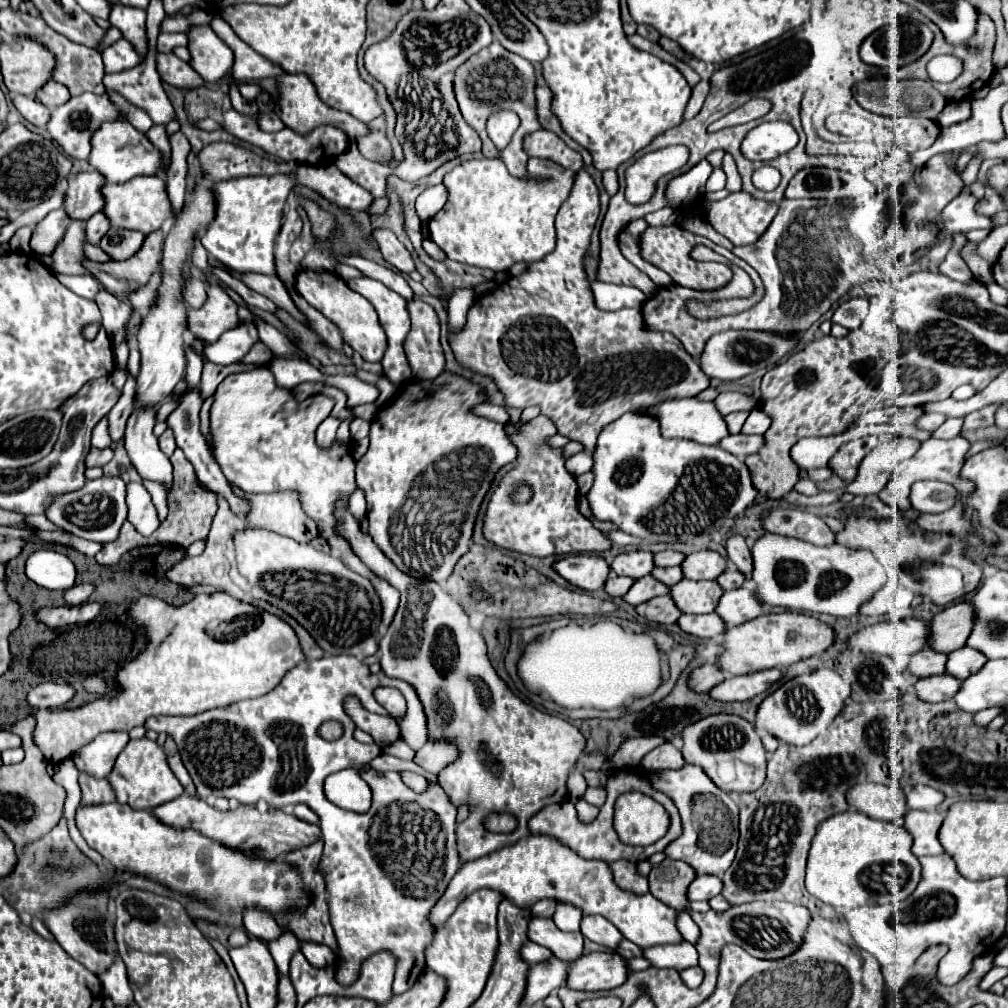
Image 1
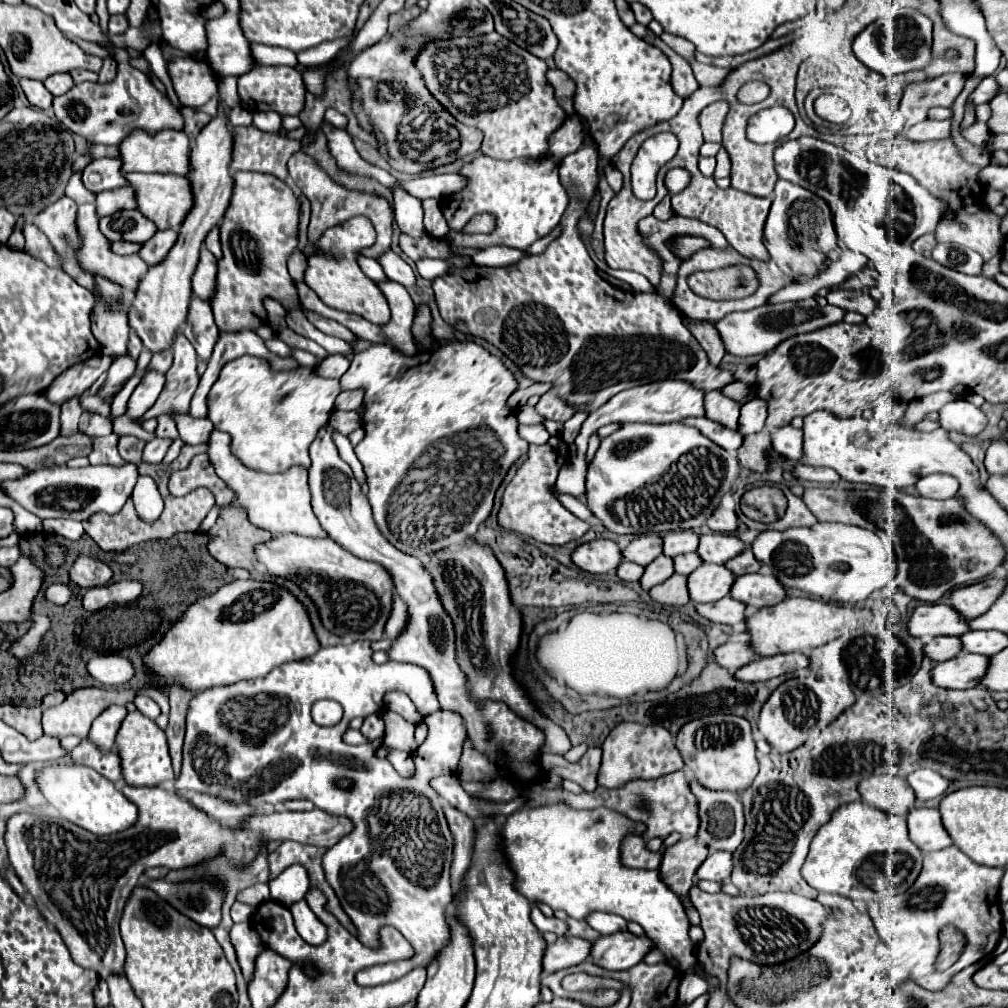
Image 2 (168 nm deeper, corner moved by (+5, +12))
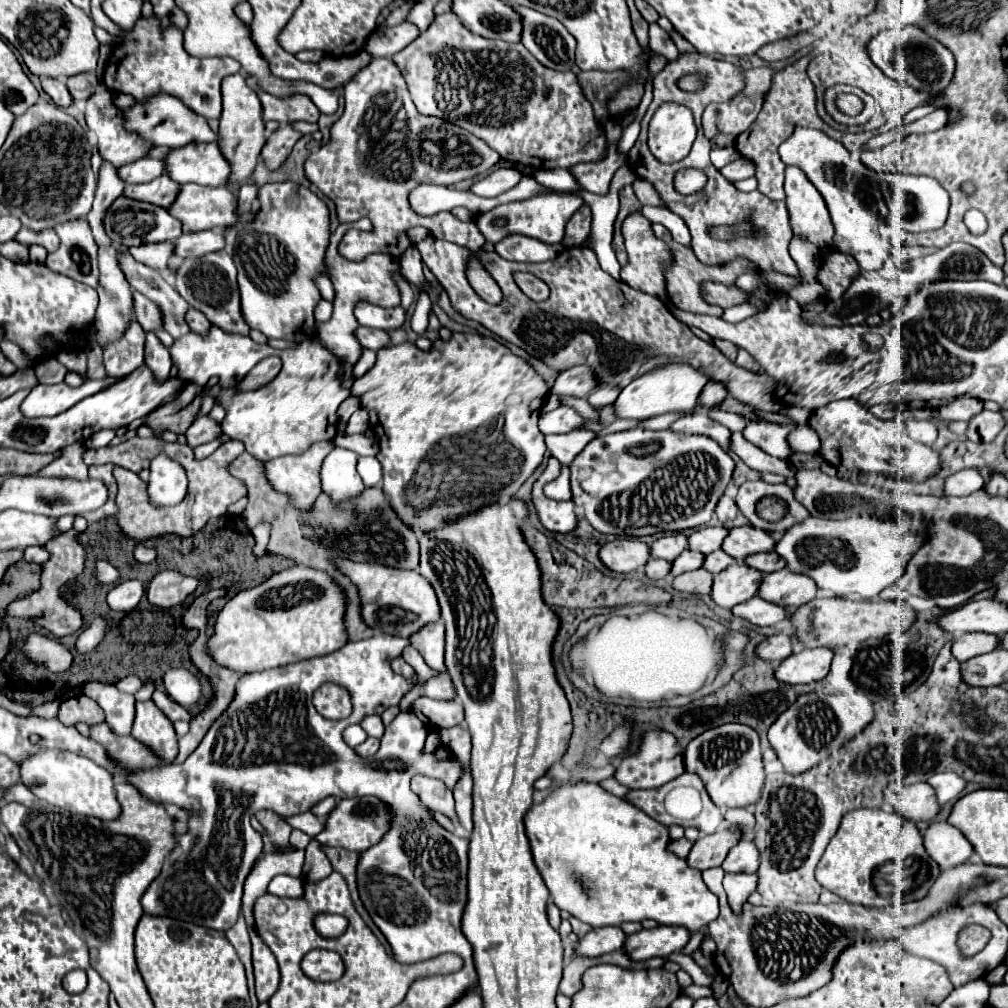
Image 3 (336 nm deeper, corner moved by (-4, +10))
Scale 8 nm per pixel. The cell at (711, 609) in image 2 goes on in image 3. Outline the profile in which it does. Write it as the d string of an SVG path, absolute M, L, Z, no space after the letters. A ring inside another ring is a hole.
M754 596L748 602L742 602L740 606L734 606L732 612L734 612L734 616L746 618L756 626L772 626L776 622L782 622L782 620L790 618L790 614L792 614L790 608L772 604L768 600L762 600L760 596Z

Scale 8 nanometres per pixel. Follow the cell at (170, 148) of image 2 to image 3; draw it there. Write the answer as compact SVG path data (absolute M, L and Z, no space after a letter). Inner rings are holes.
M192 144L176 148L168 154L168 176L176 178L180 184L200 184L200 186L228 186L230 182L230 162L222 156L216 144Z

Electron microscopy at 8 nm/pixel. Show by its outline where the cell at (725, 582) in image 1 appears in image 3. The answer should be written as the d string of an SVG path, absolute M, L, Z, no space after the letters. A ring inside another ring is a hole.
M762 552L762 554L753 554L748 556L744 562L752 568L760 570L764 574L778 571L784 565L783 559L776 552Z

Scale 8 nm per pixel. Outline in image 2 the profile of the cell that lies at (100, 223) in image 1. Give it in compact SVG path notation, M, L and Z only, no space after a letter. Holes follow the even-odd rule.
M123 186L123 188L115 188L115 190L107 190L107 192L99 192L95 198L95 206L97 206L97 216L111 216L119 210L131 210L135 208L135 198L129 190L131 186Z

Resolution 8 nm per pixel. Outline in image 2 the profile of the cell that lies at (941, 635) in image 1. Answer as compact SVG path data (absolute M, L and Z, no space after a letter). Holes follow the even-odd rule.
M985 578L981 582L975 582L971 586L957 588L949 594L947 604L955 608L963 620L973 620L987 612L987 608L997 600L999 592L1003 592L1003 584L1007 584L1007 578Z

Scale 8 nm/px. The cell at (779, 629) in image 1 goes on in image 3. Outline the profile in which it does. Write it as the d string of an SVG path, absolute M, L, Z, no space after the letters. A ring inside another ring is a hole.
M816 598L806 606L800 606L792 614L792 622L796 626L796 638L804 636L806 648L818 646L844 646L852 640L866 638L882 638L892 630L908 632L916 622L916 612L904 600L844 600L844 598Z

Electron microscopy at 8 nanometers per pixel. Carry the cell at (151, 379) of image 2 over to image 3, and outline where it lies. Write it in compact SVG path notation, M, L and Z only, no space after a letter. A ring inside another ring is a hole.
M154 332L146 334L146 344L144 344L144 364L156 374L156 378L164 380L170 376L170 366L172 358L168 348L156 338Z

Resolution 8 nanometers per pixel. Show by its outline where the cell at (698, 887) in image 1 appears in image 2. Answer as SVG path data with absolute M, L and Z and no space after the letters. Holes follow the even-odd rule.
M713 852L707 856L707 860L697 868L695 876L699 880L713 880L713 882L725 882L731 876L731 854L729 852Z

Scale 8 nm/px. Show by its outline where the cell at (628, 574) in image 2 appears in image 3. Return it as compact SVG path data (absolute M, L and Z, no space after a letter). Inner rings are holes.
M650 558L648 560L648 564L646 564L646 576L650 578L650 580L660 580L660 578L666 578L668 574L670 574L670 570L672 570L672 566L670 566L670 562L666 562L666 560L660 560L660 558Z

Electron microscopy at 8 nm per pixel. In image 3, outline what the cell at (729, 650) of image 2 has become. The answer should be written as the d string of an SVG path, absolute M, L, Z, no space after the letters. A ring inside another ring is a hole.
M776 634L770 636L768 640L764 640L758 650L756 650L762 658L770 658L770 662L778 664L780 660L788 658L794 652L794 638L792 634Z

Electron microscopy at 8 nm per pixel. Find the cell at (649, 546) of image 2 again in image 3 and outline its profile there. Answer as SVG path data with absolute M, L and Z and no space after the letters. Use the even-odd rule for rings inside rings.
M670 534L662 536L650 546L650 552L654 558L664 558L664 560L676 560L684 550L688 548L688 536L686 534Z

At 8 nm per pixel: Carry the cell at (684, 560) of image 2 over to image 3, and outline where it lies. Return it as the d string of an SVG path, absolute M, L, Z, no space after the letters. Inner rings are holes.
M716 550L716 552L712 552L712 554L706 556L704 568L706 568L706 570L712 570L712 574L718 574L718 572L722 572L724 568L732 566L734 562L736 562L736 560L734 560L732 556L728 556L724 550Z

